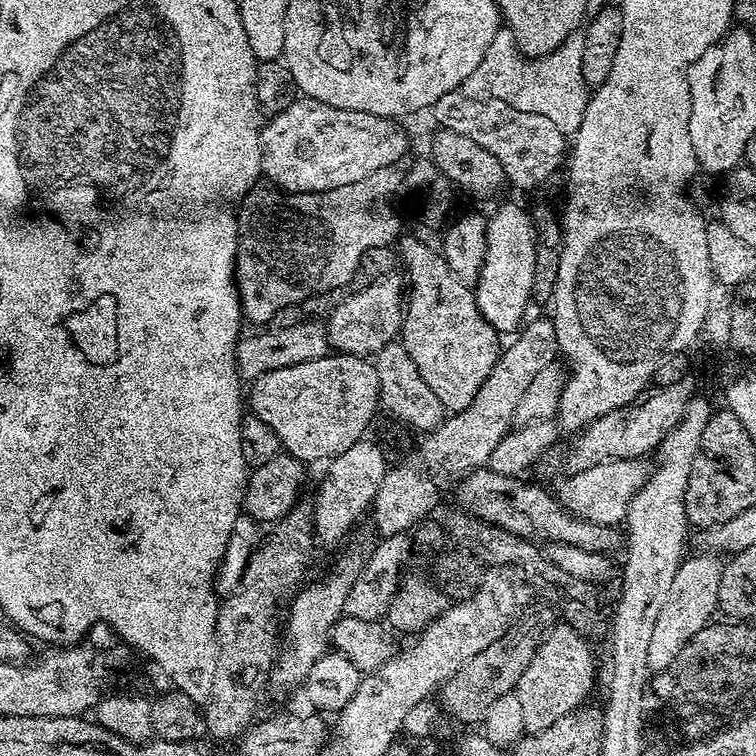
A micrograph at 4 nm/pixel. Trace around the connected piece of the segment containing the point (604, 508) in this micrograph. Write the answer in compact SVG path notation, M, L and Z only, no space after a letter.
M643 459L608 460L581 473L565 475L558 491L558 503L579 520L595 524L619 525L628 515L628 507L639 488L644 487L650 472Z

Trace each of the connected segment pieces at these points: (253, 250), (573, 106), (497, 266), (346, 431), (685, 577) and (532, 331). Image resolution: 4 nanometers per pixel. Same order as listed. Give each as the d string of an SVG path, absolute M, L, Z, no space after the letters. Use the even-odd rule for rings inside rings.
M395 167L383 168L374 174L370 174L370 178L362 178L358 182L350 182L350 186L338 186L334 190L326 190L325 192L286 192L283 193L275 187L263 186L257 187L255 190L247 192L244 199L238 205L238 215L236 217L236 288L240 291L240 307L242 316L245 321L248 320L252 326L267 325L274 318L274 314L278 314L278 310L282 310L282 306L290 306L291 304L303 305L304 300L308 300L311 296L320 296L323 292L332 292L335 288L351 285L352 275L358 266L358 258L362 258L362 254L366 254L366 250L371 248L386 248L397 243L398 237L401 235L400 216L396 213L396 204L392 199L399 193L402 188L401 173Z
M573 34L553 52L535 58L525 58L515 43L507 43L492 45L478 70L474 70L474 74L470 74L462 85L464 95L501 100L519 112L542 114L542 118L550 118L550 122L554 122L565 137L575 137L582 126L582 114L586 114L590 95L588 83L582 78L583 35Z
M504 204L488 220L488 245L480 279L474 285L476 304L484 320L490 322L497 333L515 333L525 319L524 311L530 305L534 254L536 253L536 226L527 207Z
M329 354L314 358L310 362L298 362L298 366L282 366L282 370L270 370L257 380L251 381L252 393L247 393L251 415L262 418L274 434L278 434L283 451L305 462L324 460L330 462L340 456L350 446L365 439L368 427L372 424L372 415L380 408L380 387L376 365L363 356L345 356Z
M704 554L704 555L708 555L708 556L694 556L692 558L690 556L682 560L680 563L679 569L675 572L673 581L670 582L669 591L666 594L666 603L662 605L662 610L660 611L660 613L658 614L658 618L654 622L654 634L650 637L650 650L648 651L649 669L661 670L670 666L672 660L677 657L678 652L682 650L682 648L686 646L686 644L690 642L690 640L694 638L694 636L698 634L700 630L702 630L705 626L707 626L707 624L709 624L709 622L713 619L713 616L712 616L713 612L715 614L715 612L717 611L717 608L719 607L719 604L717 602L717 596L718 596L718 590L719 590L719 580L720 580L722 564L721 564L721 561L718 562L715 560L714 557L712 557L715 555L712 555L712 554Z
M538 318L527 321L521 332L509 347L503 349L486 383L468 404L466 410L451 413L434 431L427 433L420 441L428 460L436 466L436 480L462 478L476 468L485 467L492 452L511 431L518 403L535 376L548 364L557 361L558 346L553 319Z

